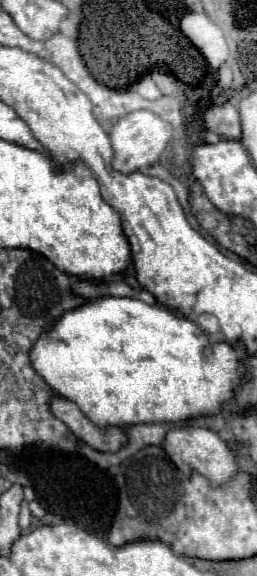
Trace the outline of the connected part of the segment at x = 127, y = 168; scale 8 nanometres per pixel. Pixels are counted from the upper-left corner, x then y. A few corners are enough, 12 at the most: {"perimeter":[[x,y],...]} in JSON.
{"perimeter":[[135,111],[111,127],[119,173],[149,169],[171,139],[151,111]]}

